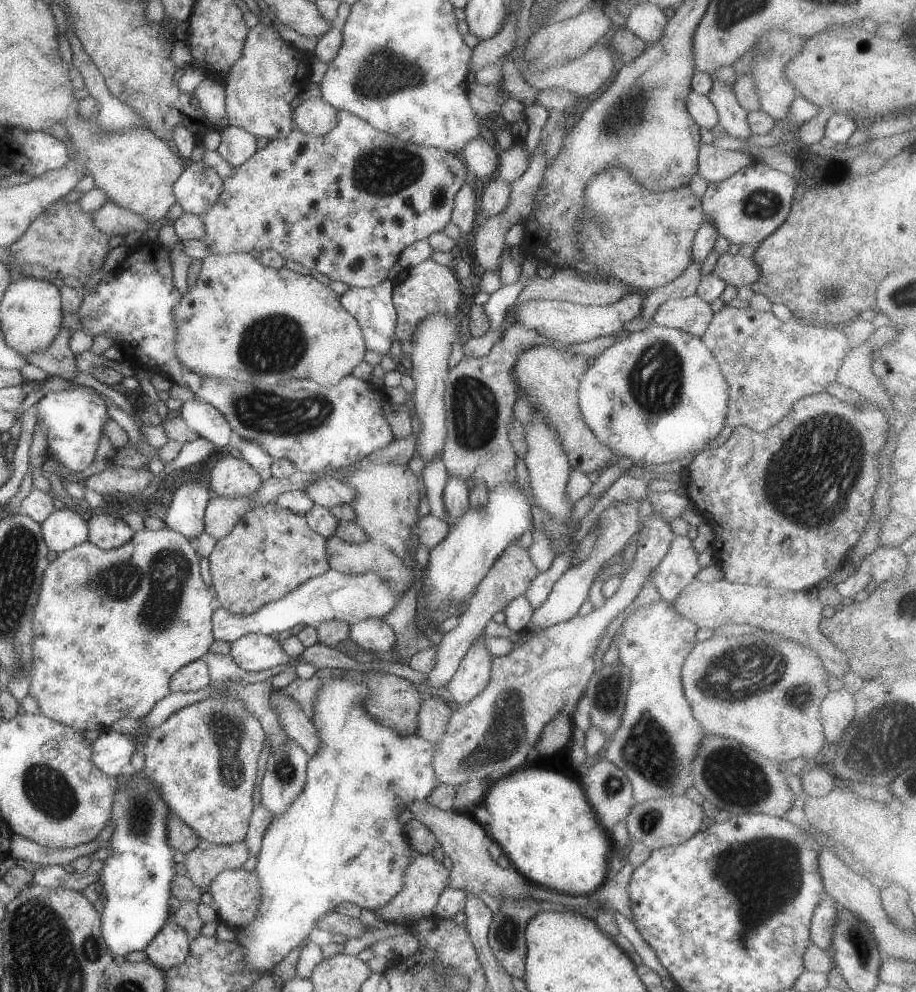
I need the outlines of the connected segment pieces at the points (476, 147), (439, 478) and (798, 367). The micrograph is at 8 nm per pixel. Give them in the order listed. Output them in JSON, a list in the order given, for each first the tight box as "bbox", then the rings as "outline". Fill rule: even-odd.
[{"bbox":[459,135,499,177],"outline":[[[481,135],[472,138],[463,149],[460,150],[459,156],[463,164],[475,177],[495,176],[498,167],[499,150],[490,146]]]},{"bbox":[421,454,449,522],"outline":[[[441,454],[435,455],[435,458],[424,464],[421,477],[428,500],[429,513],[446,522],[446,512],[443,506],[443,487],[449,474],[440,456]]]},{"bbox":[700,305,851,433],"outline":[[[724,305],[712,314],[700,338],[718,362],[728,386],[724,432],[743,425],[760,433],[777,424],[799,398],[823,392],[851,348],[842,326],[827,328],[793,317],[781,322],[771,312]]]}]

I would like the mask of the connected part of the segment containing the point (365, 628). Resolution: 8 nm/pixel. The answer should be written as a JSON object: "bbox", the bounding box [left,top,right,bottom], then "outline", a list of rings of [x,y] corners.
{"bbox":[348,617,394,657],"outline":[[[369,617],[354,622],[349,627],[348,639],[354,642],[363,652],[367,651],[376,657],[388,657],[394,642],[394,632],[383,618]]]}

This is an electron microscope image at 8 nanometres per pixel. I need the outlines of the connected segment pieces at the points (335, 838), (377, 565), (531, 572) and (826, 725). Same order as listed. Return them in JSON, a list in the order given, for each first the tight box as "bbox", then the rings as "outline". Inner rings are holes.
[{"bbox":[234,676,439,973],"outline":[[[343,676],[331,679],[317,691],[313,705],[312,723],[319,737],[319,748],[312,757],[308,758],[305,767],[306,777],[301,792],[291,801],[287,810],[273,818],[265,829],[261,839],[260,851],[256,856],[257,863],[253,870],[260,882],[259,916],[250,921],[245,928],[236,931],[237,936],[235,935],[234,942],[244,948],[244,967],[269,973],[272,966],[277,964],[289,950],[295,948],[301,940],[307,938],[311,929],[315,928],[316,920],[323,913],[333,911],[342,902],[353,903],[359,906],[361,910],[374,911],[385,906],[389,899],[401,890],[404,872],[414,858],[414,851],[407,842],[406,834],[402,830],[403,825],[398,821],[398,816],[401,811],[407,810],[409,802],[424,801],[424,798],[427,798],[431,791],[439,785],[431,766],[431,759],[437,743],[430,743],[415,734],[401,736],[396,730],[384,727],[368,717],[366,710],[362,707],[362,702],[369,692],[370,690],[363,683],[355,682],[353,679],[345,679]]]},{"bbox":[325,535,411,594],"outline":[[[337,535],[325,539],[325,556],[329,569],[343,574],[358,575],[367,571],[377,573],[388,585],[391,585],[401,594],[411,584],[411,572],[386,546],[378,545],[367,539],[365,542],[350,543],[340,539]]]},{"bbox":[423,540,538,688],"outline":[[[517,540],[511,541],[505,550],[499,553],[487,574],[479,581],[475,592],[469,598],[466,610],[458,614],[459,623],[451,631],[441,637],[441,644],[436,648],[436,662],[434,667],[427,673],[427,681],[423,683],[427,688],[441,688],[455,674],[461,658],[471,643],[483,634],[485,624],[491,620],[495,612],[502,611],[504,606],[516,596],[523,595],[532,578],[538,573],[531,563],[527,549],[519,547]]]},{"bbox":[819,690,853,742],"outline":[[[847,690],[829,691],[819,707],[820,721],[825,740],[837,742],[843,730],[847,728],[849,720],[853,718],[853,694]]]}]

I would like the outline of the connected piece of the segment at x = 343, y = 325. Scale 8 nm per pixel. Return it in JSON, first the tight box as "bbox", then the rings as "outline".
{"bbox":[174,254,364,385],"outline":[[[255,254],[207,255],[192,287],[174,306],[174,351],[191,372],[205,377],[270,385],[279,380],[309,379],[333,385],[364,360],[363,335],[357,321],[341,306],[338,296],[311,275],[300,275],[281,267],[264,267]]]}

